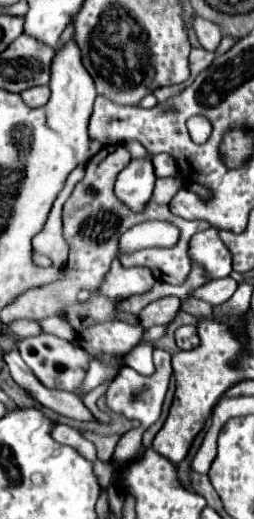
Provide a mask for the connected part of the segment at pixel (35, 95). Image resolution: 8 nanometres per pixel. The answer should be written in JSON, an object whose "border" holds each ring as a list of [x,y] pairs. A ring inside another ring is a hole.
{"border":[[[33,87],[33,89],[25,89],[25,93],[21,93],[23,101],[29,107],[43,107],[49,101],[49,87]]]}

